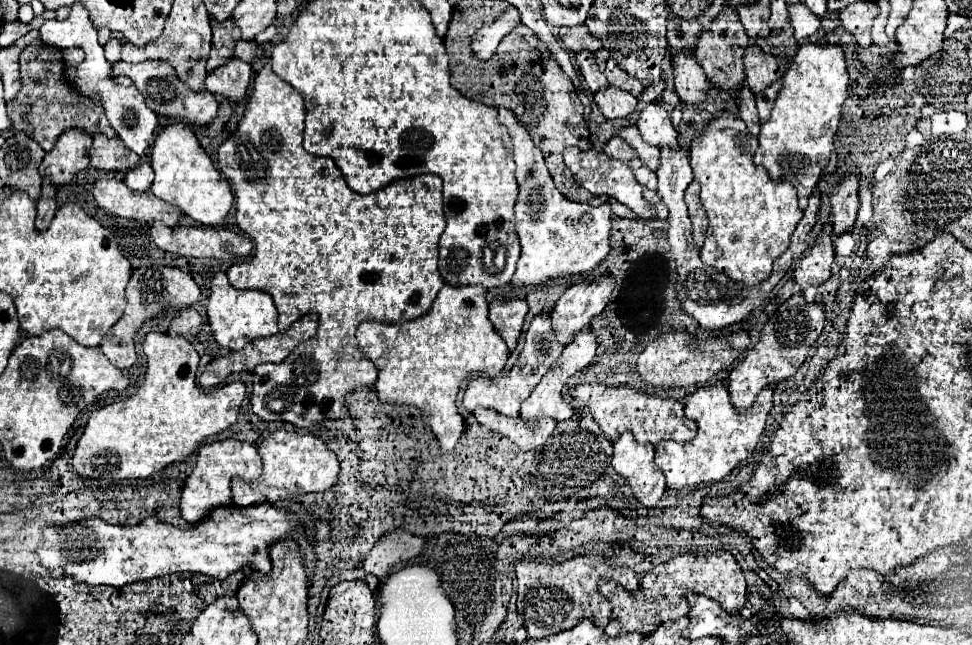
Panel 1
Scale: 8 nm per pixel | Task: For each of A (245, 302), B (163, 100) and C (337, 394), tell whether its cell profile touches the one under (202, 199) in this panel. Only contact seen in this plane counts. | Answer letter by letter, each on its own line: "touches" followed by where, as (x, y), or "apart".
A: apart
B: touches (182, 120)
C: touches (229, 183)

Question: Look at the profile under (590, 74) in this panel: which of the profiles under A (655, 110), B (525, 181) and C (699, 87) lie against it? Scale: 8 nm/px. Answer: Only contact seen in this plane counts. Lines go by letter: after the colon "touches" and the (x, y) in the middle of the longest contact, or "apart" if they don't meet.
A: apart
B: apart
C: apart

